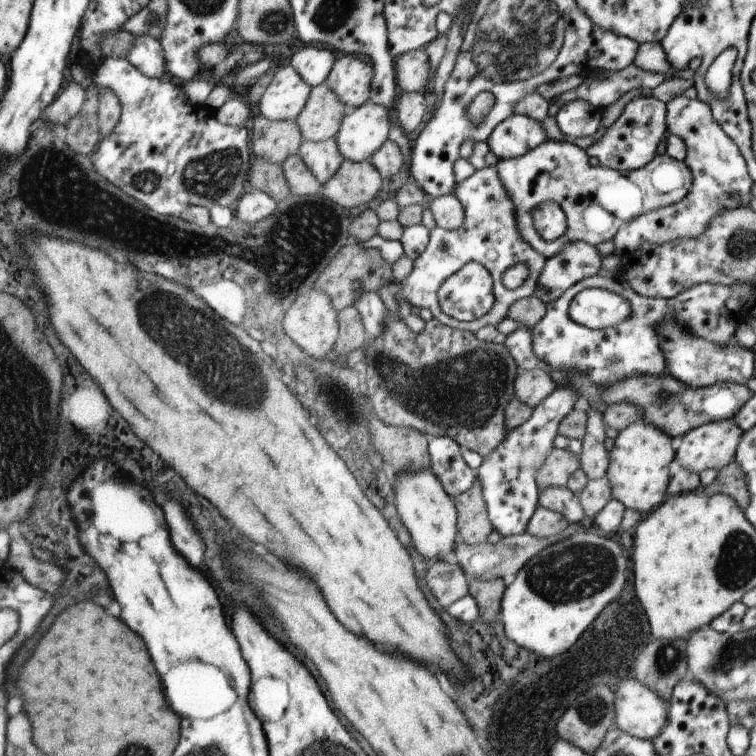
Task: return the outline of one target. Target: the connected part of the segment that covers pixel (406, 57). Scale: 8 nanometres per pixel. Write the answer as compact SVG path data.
M413 49L395 57L394 81L401 92L417 92L425 84L429 76L425 53L423 50Z

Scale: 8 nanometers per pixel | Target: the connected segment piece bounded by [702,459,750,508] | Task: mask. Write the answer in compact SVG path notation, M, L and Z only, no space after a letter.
M730 460L729 464L720 468L716 472L716 477L710 485L703 487L705 496L714 494L724 494L732 497L742 508L746 508L750 502L749 485L746 480L746 475L739 468L739 465Z

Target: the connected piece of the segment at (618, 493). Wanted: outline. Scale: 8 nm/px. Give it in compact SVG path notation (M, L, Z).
M645 420L635 421L618 431L610 450L610 467L604 474L608 480L611 496L641 514L649 514L651 508L663 502L669 480L667 466L673 460L671 437L661 428Z

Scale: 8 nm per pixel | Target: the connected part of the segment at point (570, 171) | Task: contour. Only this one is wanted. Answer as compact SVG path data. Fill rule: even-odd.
M547 138L538 147L528 150L525 154L512 159L498 160L495 164L497 177L515 206L515 226L523 241L541 254L544 258L560 253L561 248L573 241L599 244L605 240L612 240L619 228L644 212L668 207L679 202L690 191L692 176L690 169L683 161L670 156L655 155L645 166L634 171L618 171L609 167L590 166L588 156L581 147L573 145L567 139ZM545 201L556 202L565 217L565 232L551 242L544 241L533 226L532 210Z

